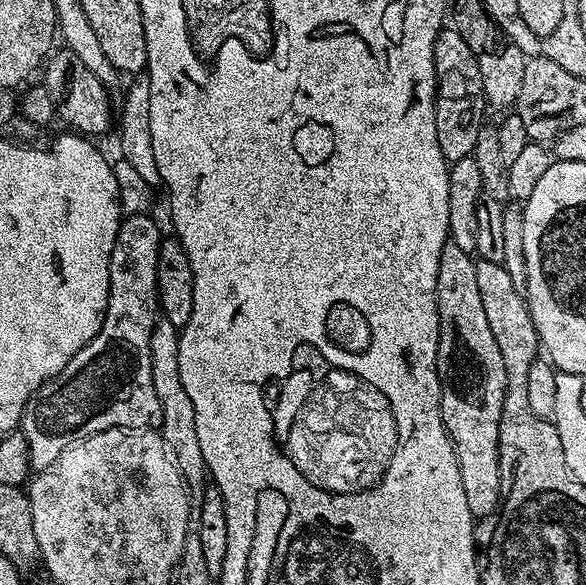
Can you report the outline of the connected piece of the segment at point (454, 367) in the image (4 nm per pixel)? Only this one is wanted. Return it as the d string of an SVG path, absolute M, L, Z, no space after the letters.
M446 241L443 255L439 255L437 276L437 306L439 307L439 343L437 344L437 374L441 380L441 418L443 427L453 444L463 479L463 492L467 511L474 519L491 515L501 506L501 468L499 467L499 419L503 415L503 395L507 387L507 371L503 367L503 354L483 311L483 298L479 296L479 282L475 275L477 261L467 251L459 251L455 243Z

